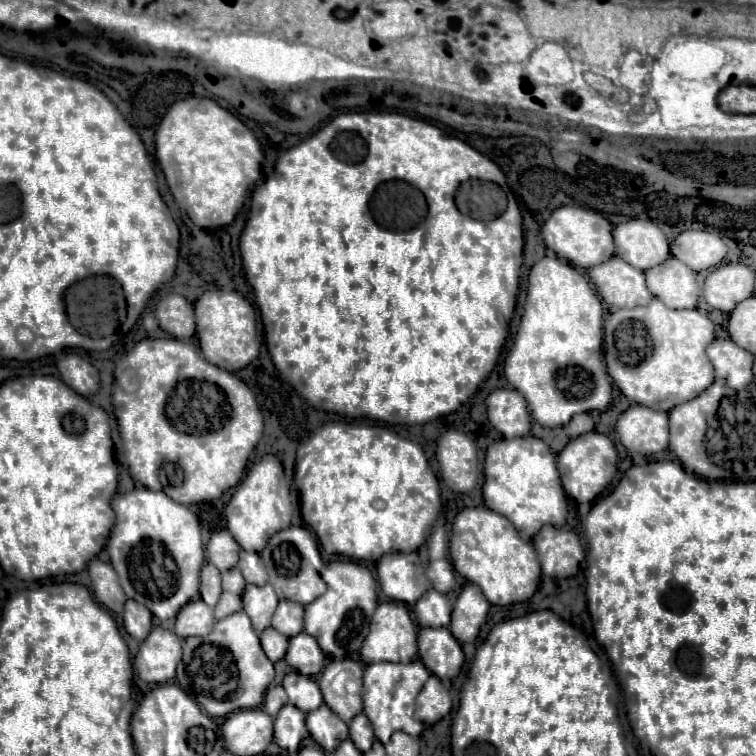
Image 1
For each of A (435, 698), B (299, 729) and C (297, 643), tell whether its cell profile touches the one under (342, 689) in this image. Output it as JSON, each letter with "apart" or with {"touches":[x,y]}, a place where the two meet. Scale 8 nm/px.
{"A":"apart","B":"apart","C":{"touches":[323,666]}}

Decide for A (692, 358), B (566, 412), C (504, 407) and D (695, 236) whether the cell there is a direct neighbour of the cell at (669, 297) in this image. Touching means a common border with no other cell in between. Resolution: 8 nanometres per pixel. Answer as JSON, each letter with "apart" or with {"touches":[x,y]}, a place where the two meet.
{"A":{"touches":[670,307]},"B":"apart","C":"apart","D":{"touches":[687,265]}}

